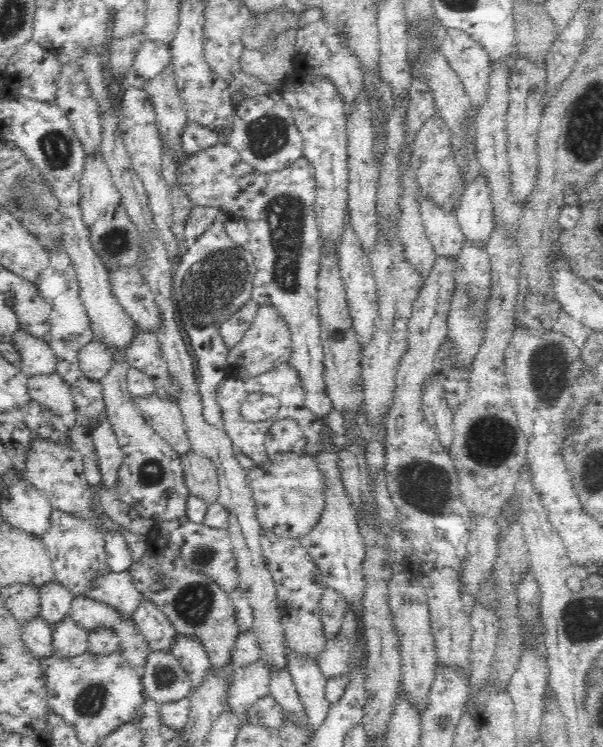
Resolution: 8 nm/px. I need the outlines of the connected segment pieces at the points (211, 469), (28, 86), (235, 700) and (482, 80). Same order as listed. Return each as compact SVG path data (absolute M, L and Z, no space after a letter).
M192 450L181 454L180 460L191 495L204 500L206 505L217 503L220 492L215 464Z
M31 41L8 58L5 80L14 96L51 102L57 98L60 73L56 56Z
M262 659L243 667L234 666L233 680L226 700L227 710L238 716L242 723L254 702L269 694L269 668Z
M448 30L444 38L442 52L460 76L464 91L474 108L480 108L487 100L488 80L490 80L490 60L488 54L460 30Z

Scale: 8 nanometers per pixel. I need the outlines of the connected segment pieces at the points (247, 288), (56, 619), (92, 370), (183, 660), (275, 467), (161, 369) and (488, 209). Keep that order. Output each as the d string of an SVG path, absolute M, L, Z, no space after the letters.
M224 219L216 220L196 242L181 256L173 274L173 300L177 319L190 338L192 352L196 354L196 366L200 374L198 387L203 415L208 424L216 426L223 414L216 400L217 386L225 377L229 349L220 335L220 327L238 309L242 308L253 293L253 278L257 268L253 254L232 242L225 229Z
M58 581L39 587L41 610L39 616L53 626L62 622L69 614L73 594Z
M94 340L79 352L79 369L90 379L100 380L113 365L113 347L100 340Z
M177 636L176 643L171 653L180 661L182 668L191 680L191 690L196 690L208 676L211 662L200 641L190 637Z
M274 419L274 424L265 434L264 444L271 463L245 469L256 505L258 523L263 533L300 540L313 532L326 509L324 473L318 467L316 455L308 455L304 451L307 438L303 436L303 430L295 421Z
M138 327L131 343L125 350L125 358L131 367L138 368L154 379L158 397L166 401L176 401L167 393L167 386L171 383L167 360L162 356L157 334Z
M482 176L466 188L462 206L456 210L456 218L468 242L485 246L490 240L490 234L494 230L492 204L488 184Z

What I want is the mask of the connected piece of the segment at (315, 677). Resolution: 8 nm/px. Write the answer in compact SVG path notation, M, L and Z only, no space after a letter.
M294 651L287 653L287 668L303 702L309 730L315 731L326 720L331 705L325 697L327 678L316 658L300 658Z

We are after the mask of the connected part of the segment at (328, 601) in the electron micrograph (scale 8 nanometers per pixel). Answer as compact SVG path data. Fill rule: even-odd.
M324 587L320 601L321 622L323 623L323 632L327 640L336 638L341 632L342 622L347 610L347 602L342 594L330 587Z

